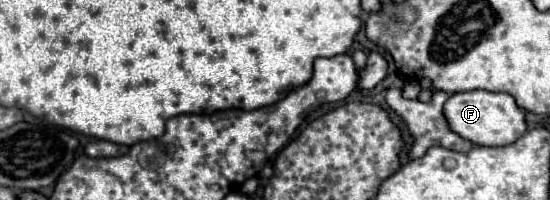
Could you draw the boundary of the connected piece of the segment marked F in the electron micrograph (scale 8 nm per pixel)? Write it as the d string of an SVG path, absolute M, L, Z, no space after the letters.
M486 90L458 92L448 98L444 114L452 130L480 146L506 146L516 142L516 138L520 138L528 130L524 110L516 104L516 100L510 94L494 94Z

